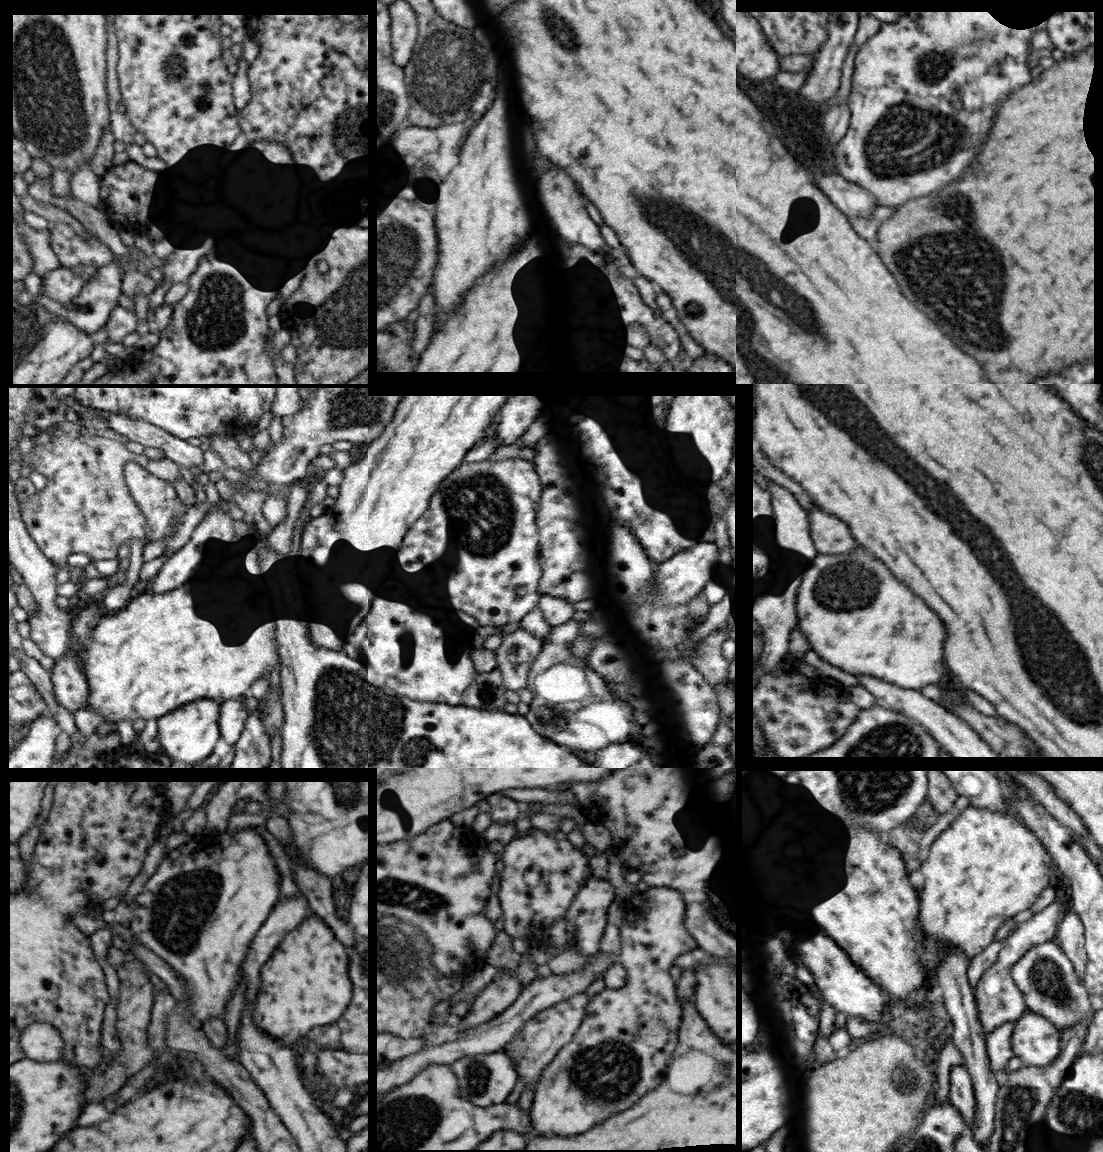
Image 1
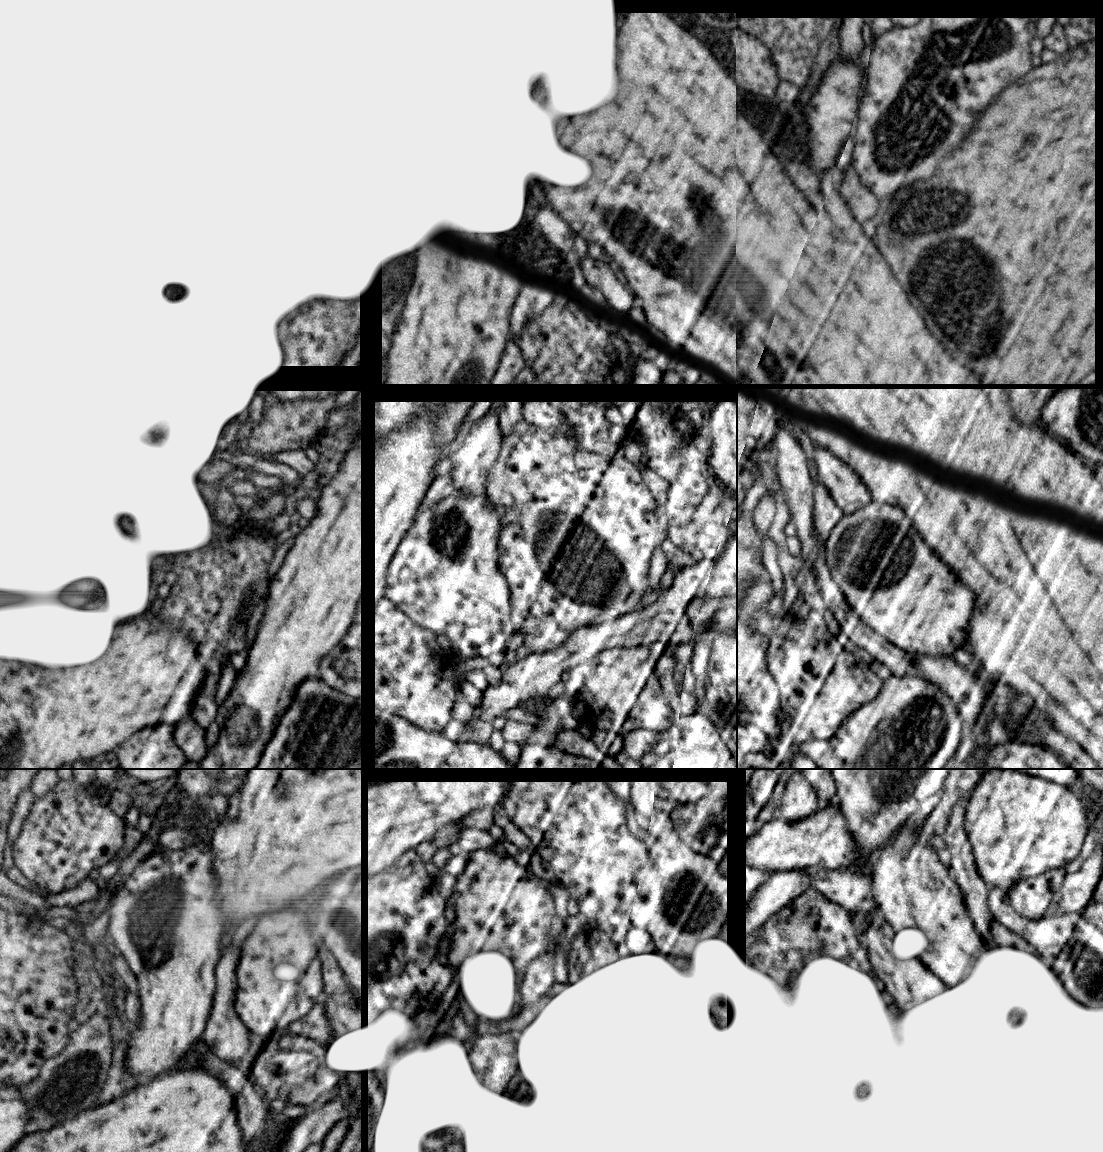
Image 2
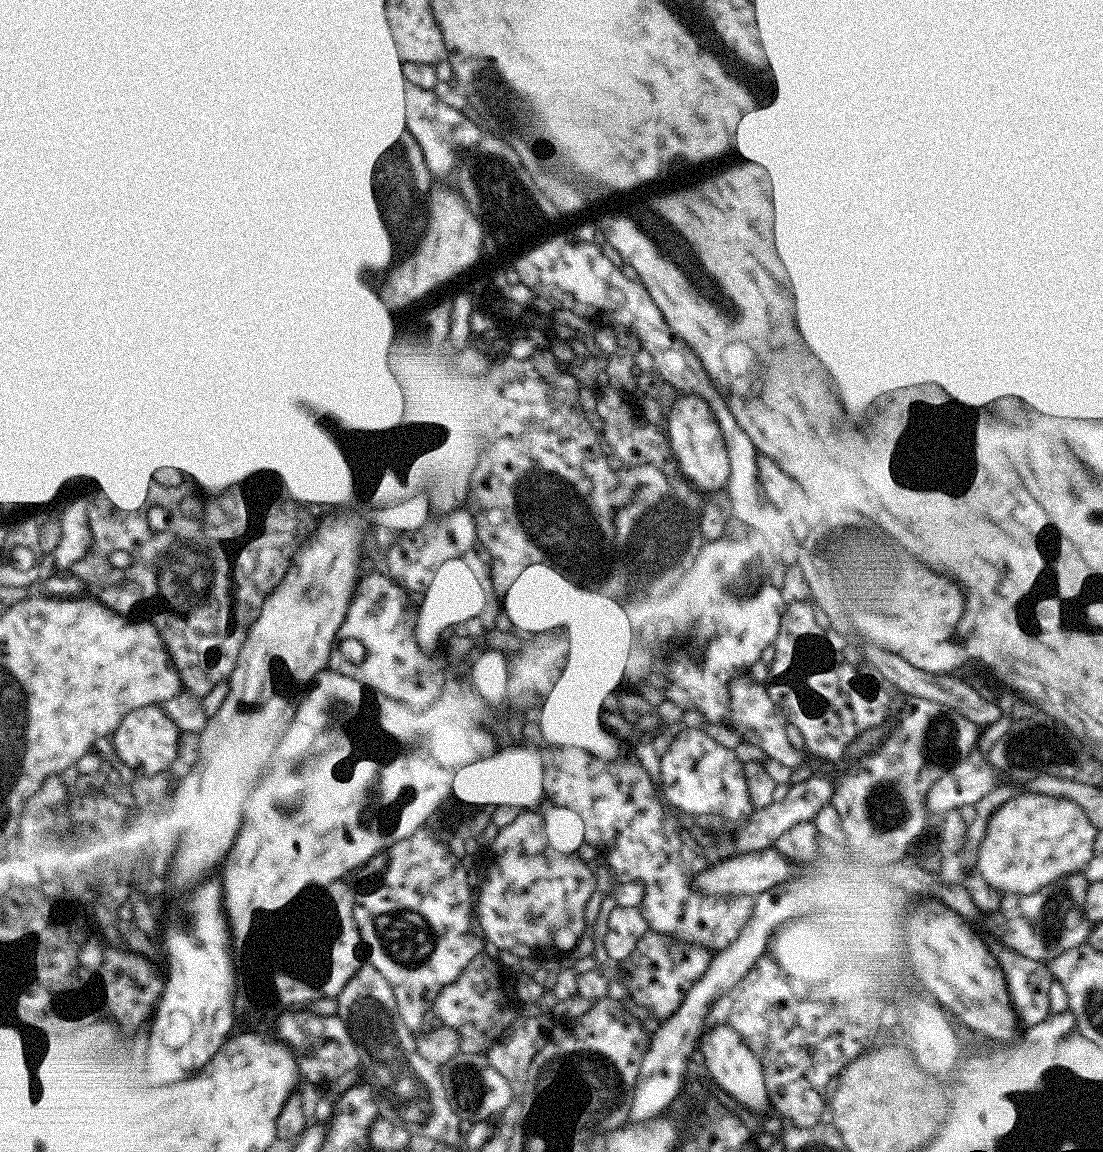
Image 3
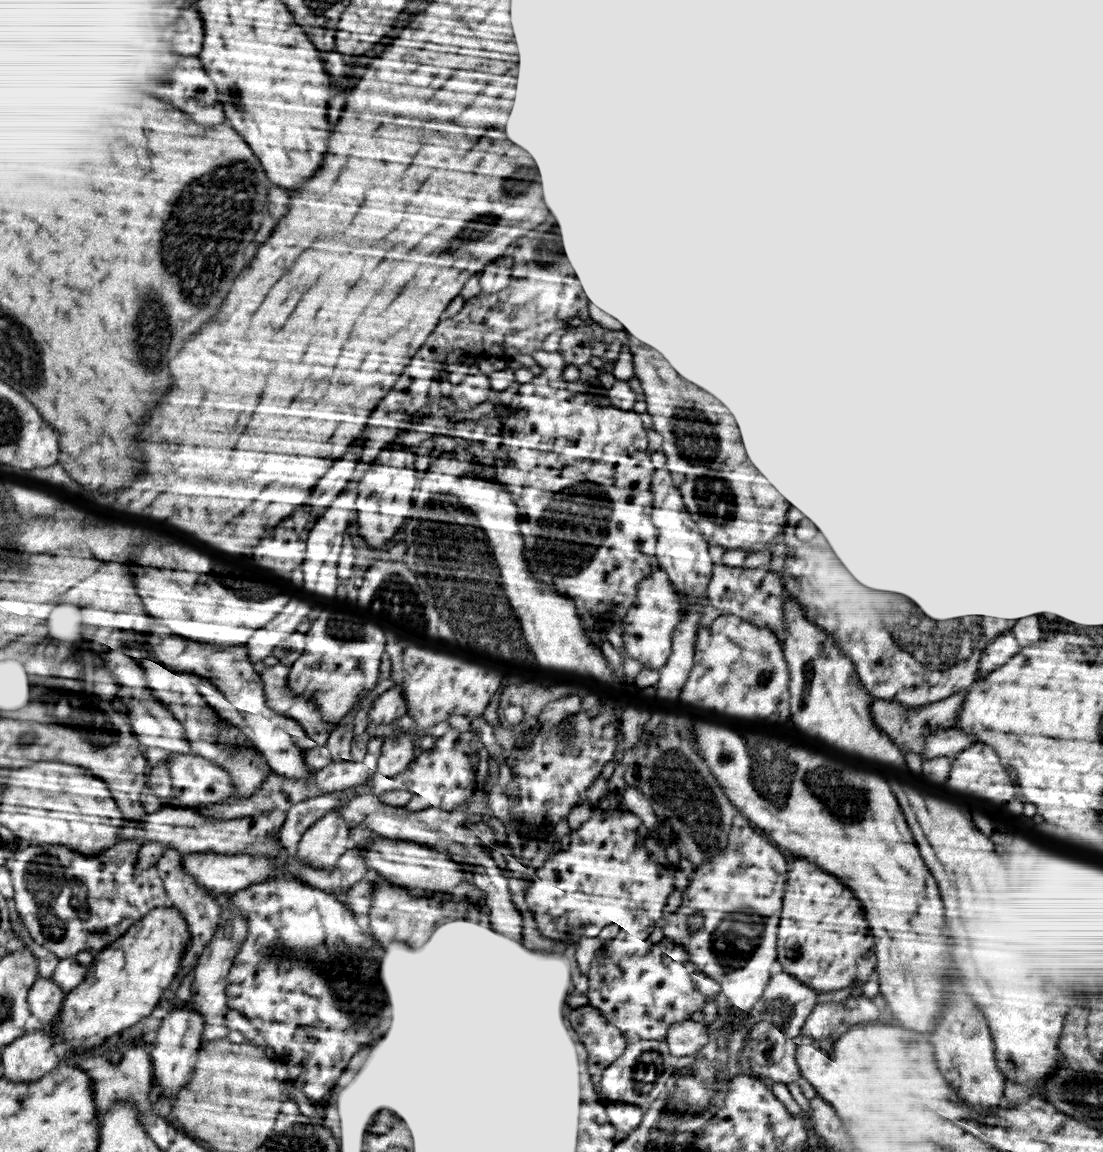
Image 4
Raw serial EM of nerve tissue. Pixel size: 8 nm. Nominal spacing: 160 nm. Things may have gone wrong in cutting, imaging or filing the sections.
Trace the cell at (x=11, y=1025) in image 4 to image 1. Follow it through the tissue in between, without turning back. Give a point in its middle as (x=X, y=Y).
(x=1045, y=976)

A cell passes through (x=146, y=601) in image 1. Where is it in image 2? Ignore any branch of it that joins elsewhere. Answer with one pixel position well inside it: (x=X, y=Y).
(x=57, y=695)

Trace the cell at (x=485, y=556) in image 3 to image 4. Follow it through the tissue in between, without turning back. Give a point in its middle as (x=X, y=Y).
(x=648, y=630)

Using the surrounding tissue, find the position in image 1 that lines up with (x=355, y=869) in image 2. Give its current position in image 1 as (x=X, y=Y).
(x=386, y=849)

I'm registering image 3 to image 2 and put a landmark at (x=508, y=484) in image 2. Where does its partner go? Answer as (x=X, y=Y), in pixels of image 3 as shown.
(x=500, y=461)

